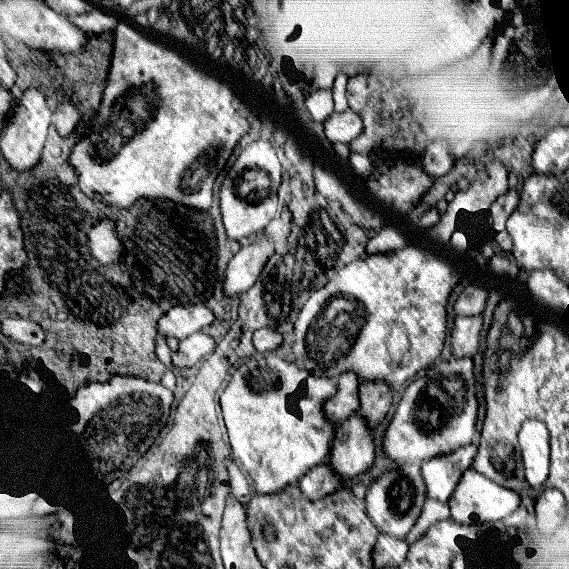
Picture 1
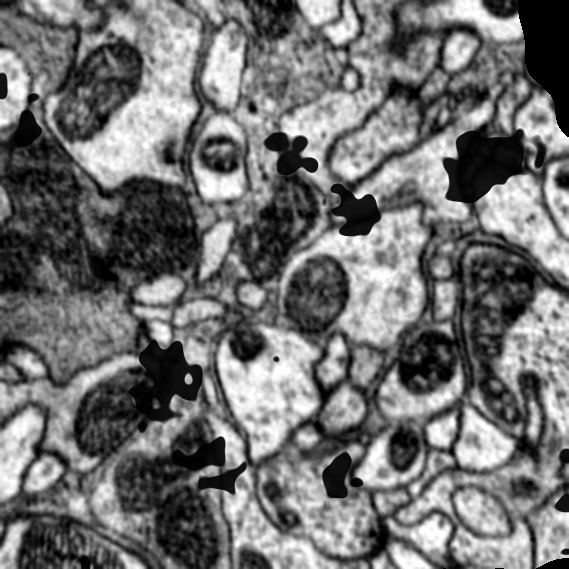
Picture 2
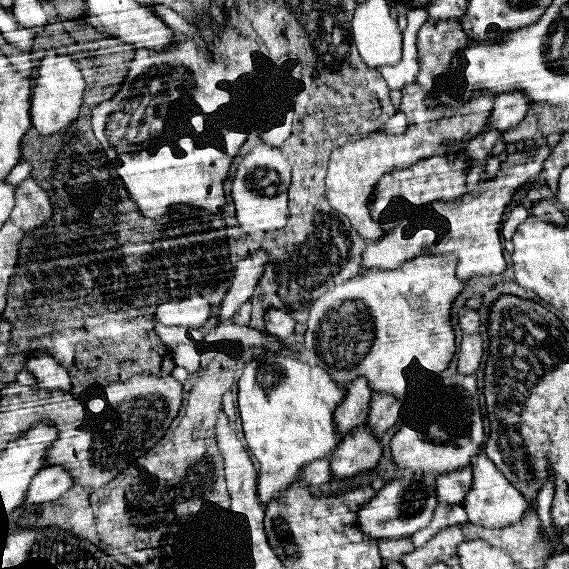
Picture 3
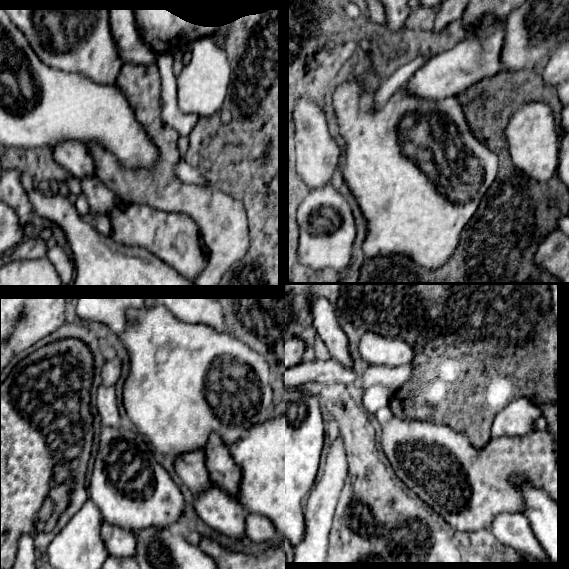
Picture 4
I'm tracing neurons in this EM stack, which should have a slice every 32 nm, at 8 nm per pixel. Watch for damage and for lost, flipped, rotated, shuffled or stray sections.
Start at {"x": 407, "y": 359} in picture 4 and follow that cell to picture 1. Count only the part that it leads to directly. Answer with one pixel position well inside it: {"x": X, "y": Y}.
{"x": 180, "y": 322}

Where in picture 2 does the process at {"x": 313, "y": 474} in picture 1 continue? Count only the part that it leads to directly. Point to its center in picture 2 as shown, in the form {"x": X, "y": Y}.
{"x": 308, "y": 437}

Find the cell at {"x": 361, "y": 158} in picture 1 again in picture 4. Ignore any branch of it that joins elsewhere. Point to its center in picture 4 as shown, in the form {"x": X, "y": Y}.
{"x": 185, "y": 174}

